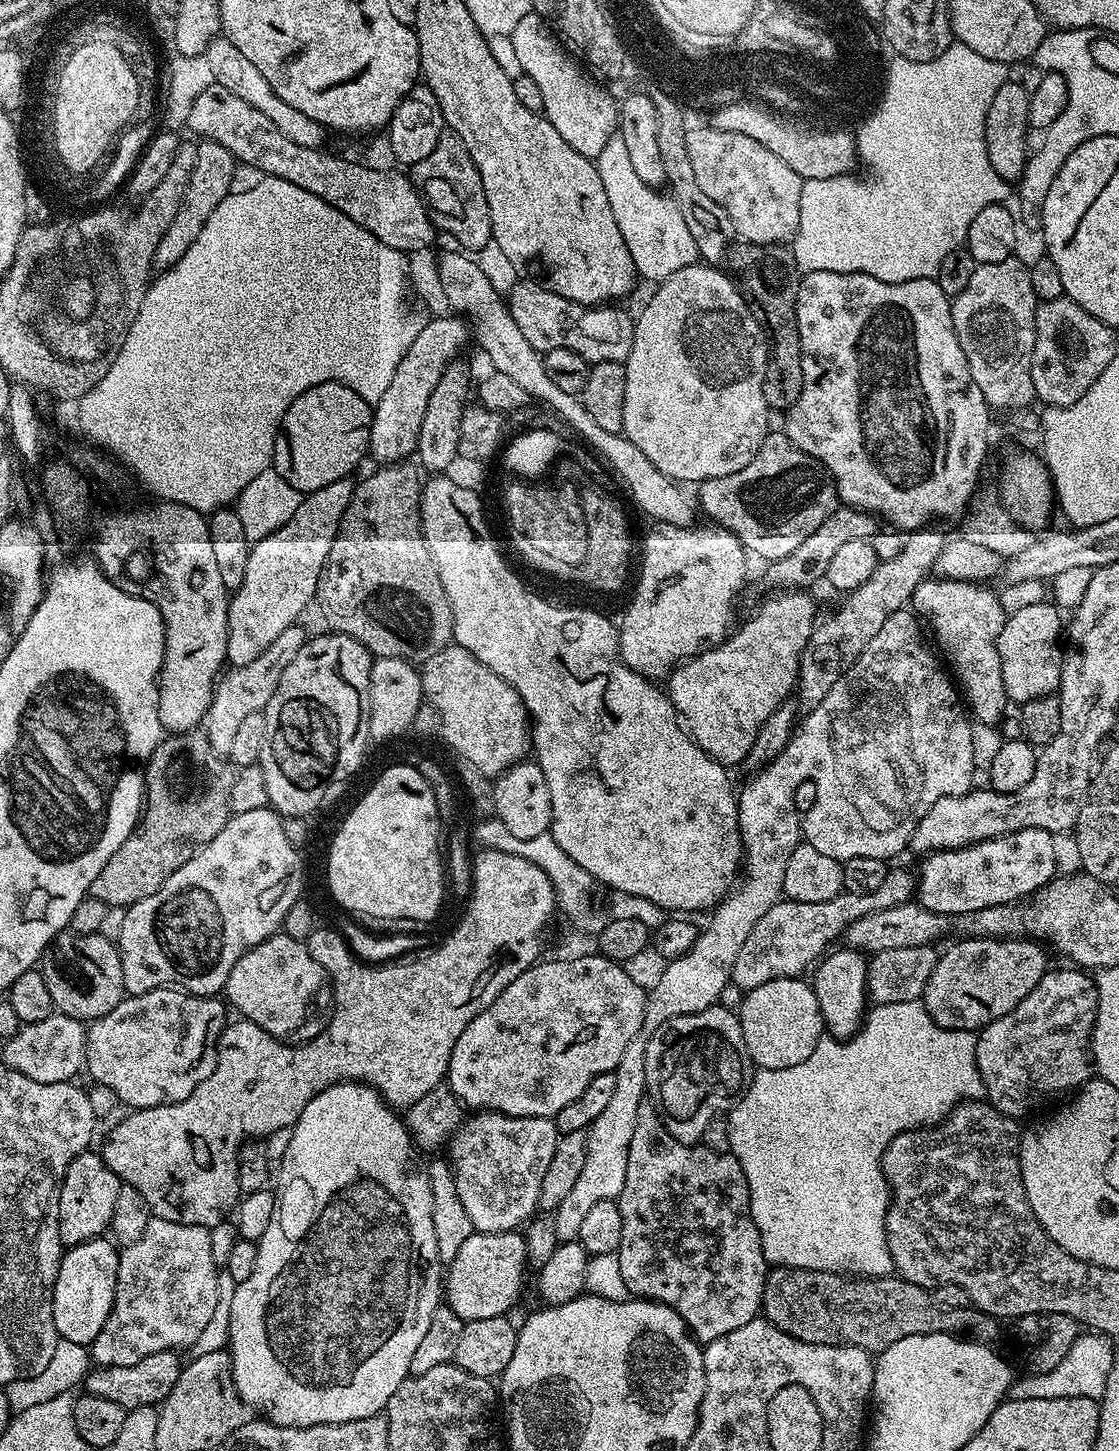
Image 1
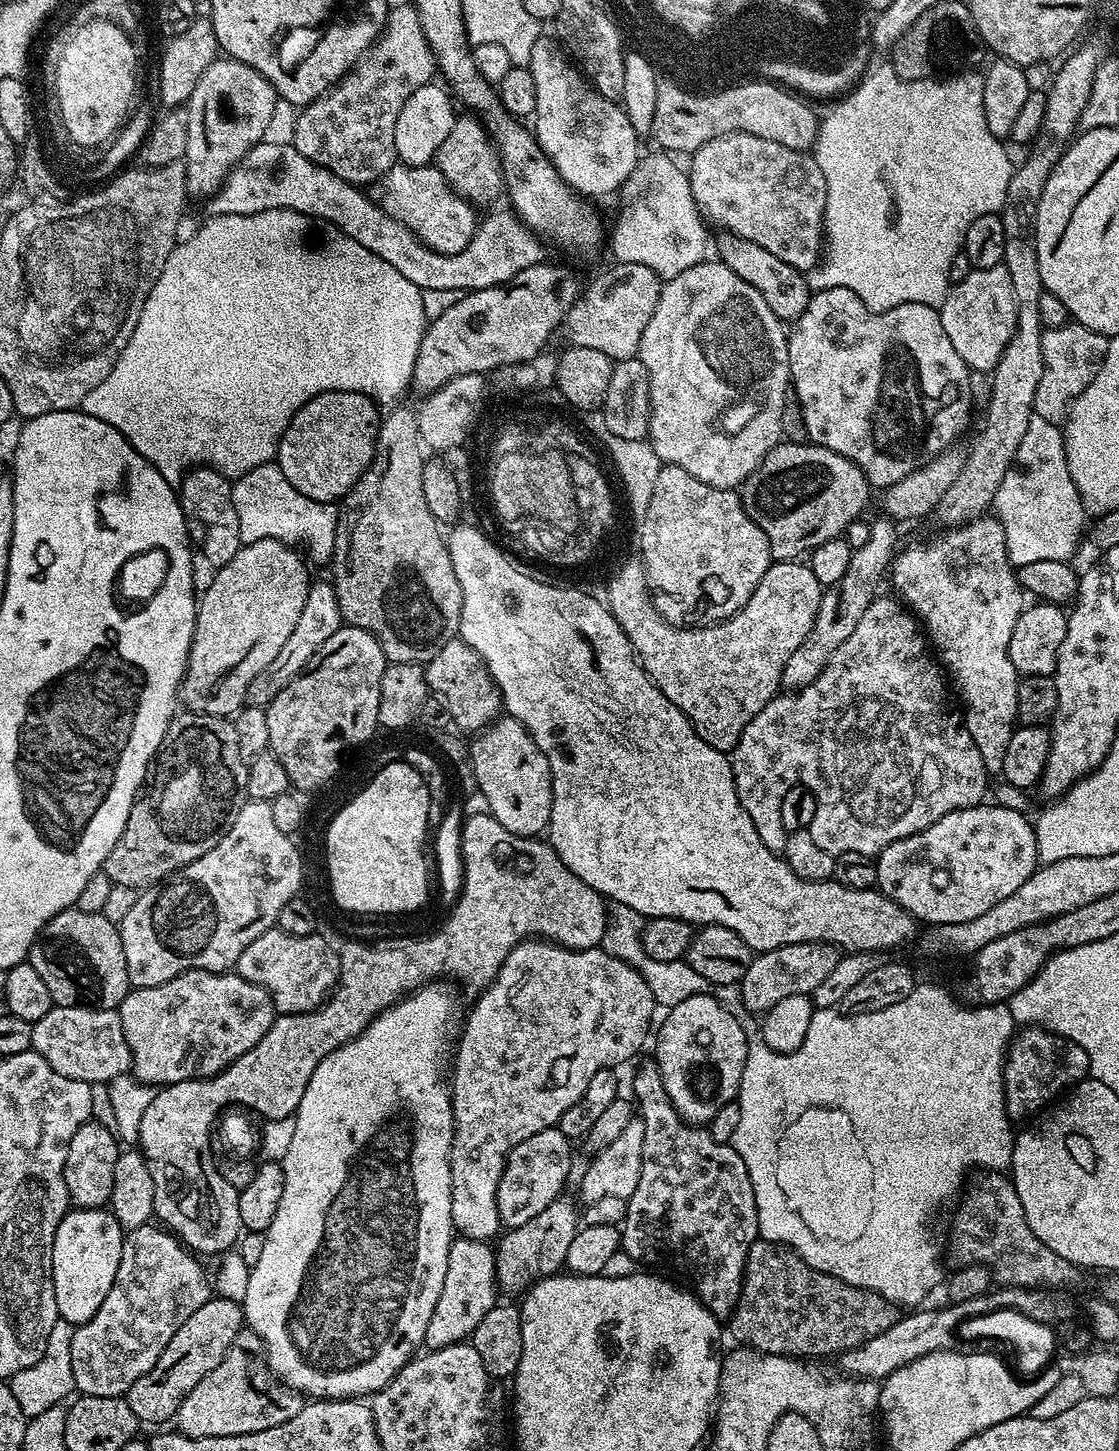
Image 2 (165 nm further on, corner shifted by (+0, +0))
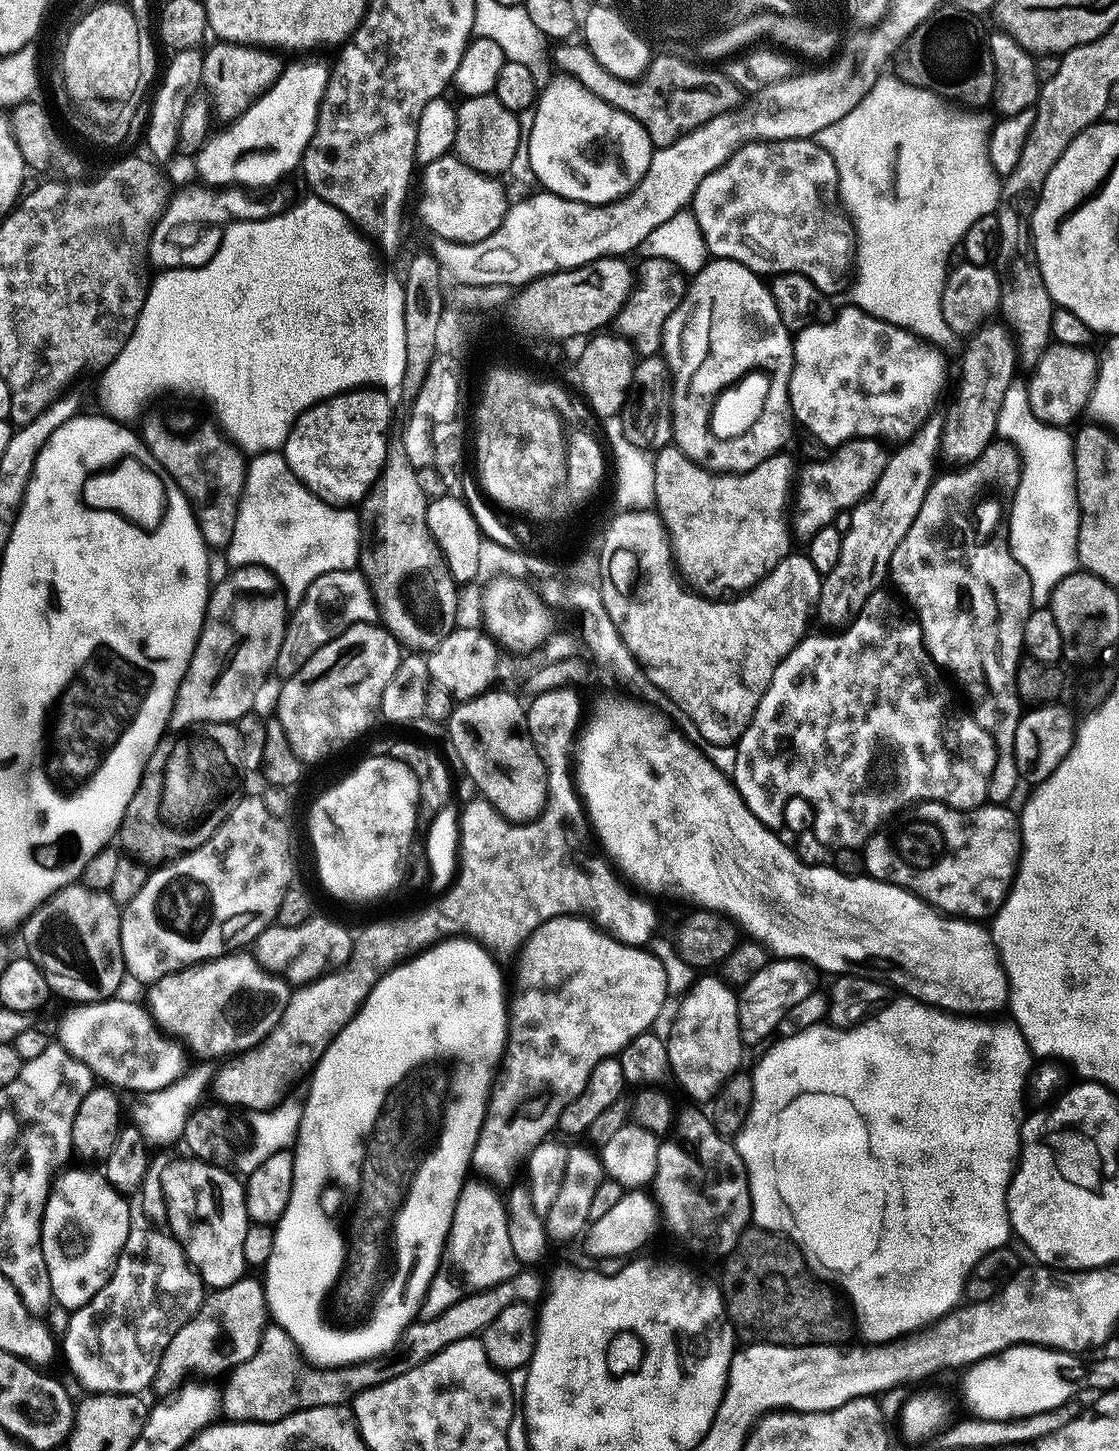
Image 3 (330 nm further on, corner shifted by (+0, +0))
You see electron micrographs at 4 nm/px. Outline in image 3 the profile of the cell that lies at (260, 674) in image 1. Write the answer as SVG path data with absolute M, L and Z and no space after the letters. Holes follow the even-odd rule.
M347 568L334 570L330 574L322 574L322 578L314 578L304 591L304 597L291 611L288 625L282 638L282 650L278 650L278 658L274 669L280 678L292 676L326 642L338 638L350 626L355 624L374 624L381 619L380 609L376 607L376 597L367 576L359 570Z

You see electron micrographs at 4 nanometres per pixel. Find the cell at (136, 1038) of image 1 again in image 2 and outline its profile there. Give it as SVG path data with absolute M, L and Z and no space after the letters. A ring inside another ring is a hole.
M190 970L158 986L132 988L119 1006L120 1021L132 1051L131 1075L143 1084L163 1086L211 1078L246 1054L270 1030L278 1015L270 994L262 986L243 980L235 971Z

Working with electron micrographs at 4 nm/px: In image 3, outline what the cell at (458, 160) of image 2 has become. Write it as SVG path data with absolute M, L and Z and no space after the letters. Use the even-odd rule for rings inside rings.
M494 94L486 96L469 96L459 101L456 109L457 134L454 147L455 155L460 161L474 170L493 178L499 172L507 173L514 162L514 154L522 146L521 117L515 112L506 110Z

